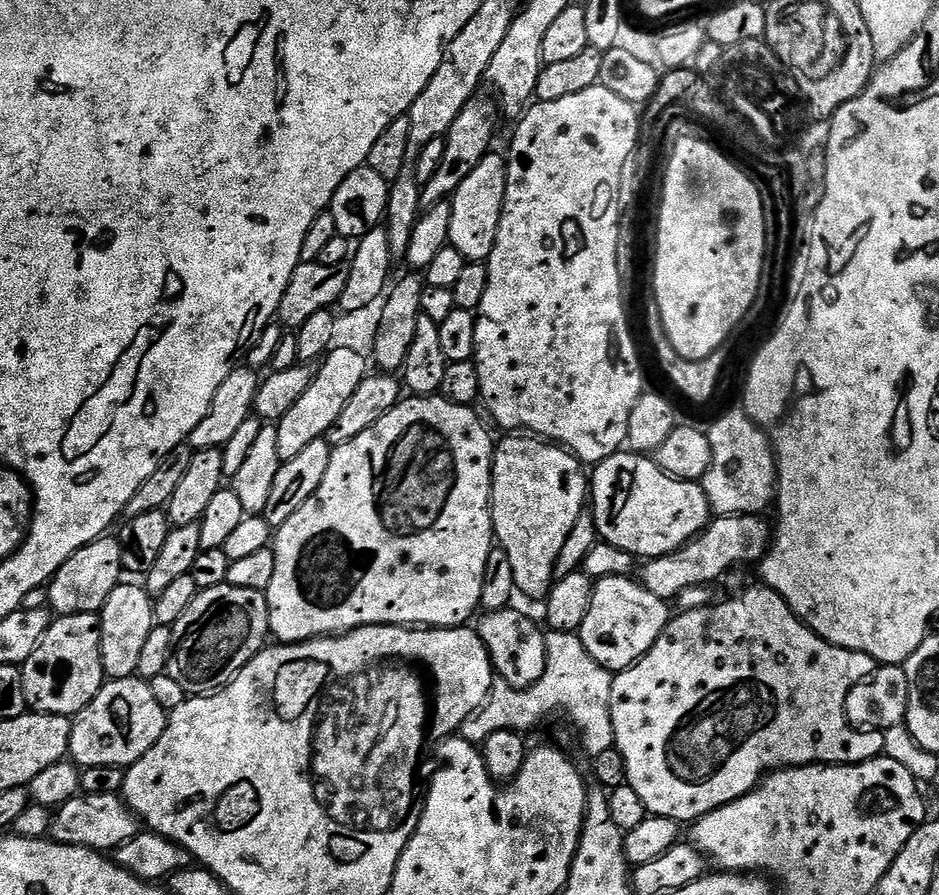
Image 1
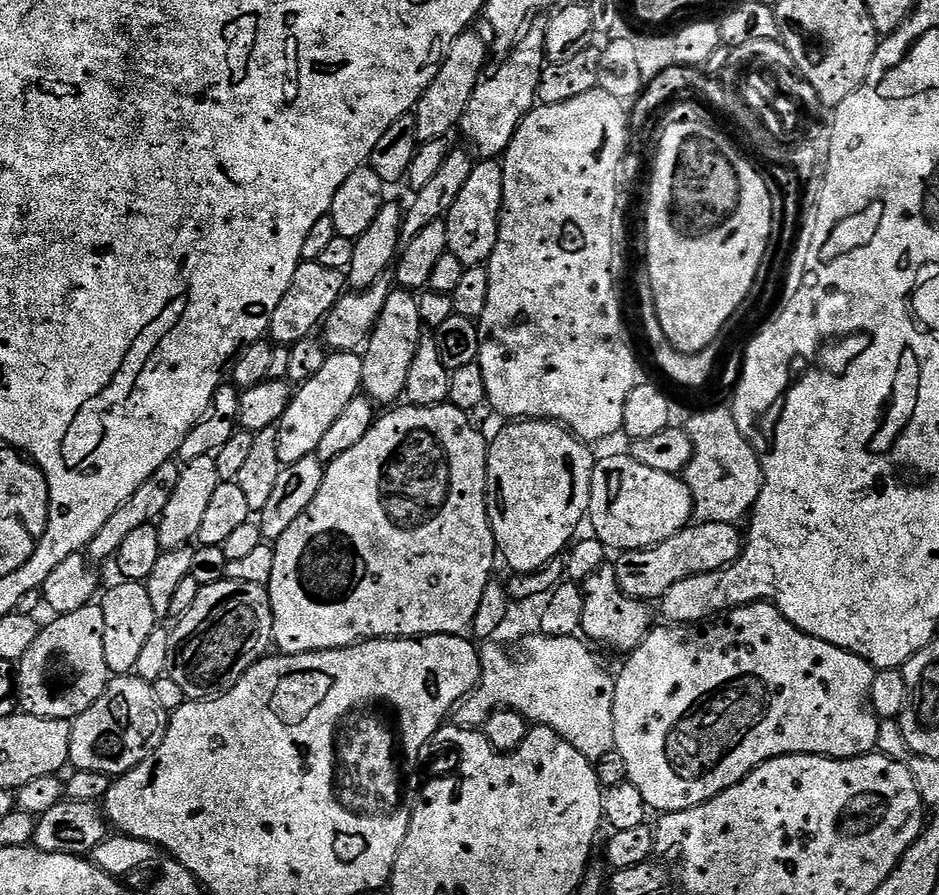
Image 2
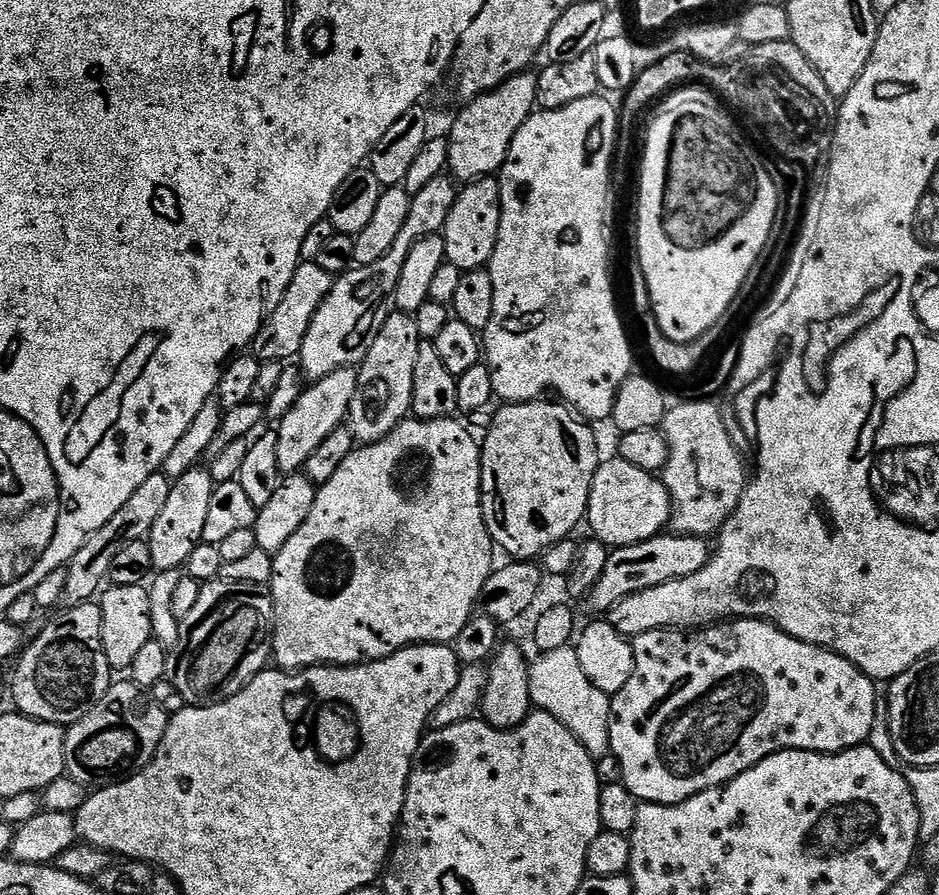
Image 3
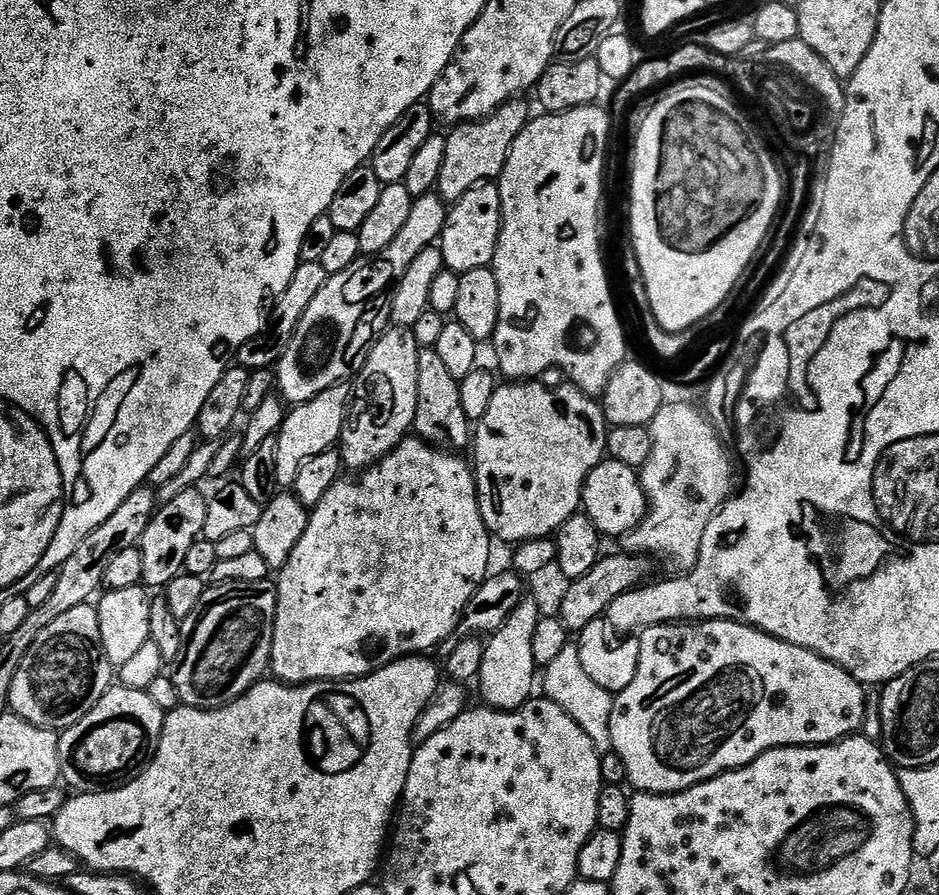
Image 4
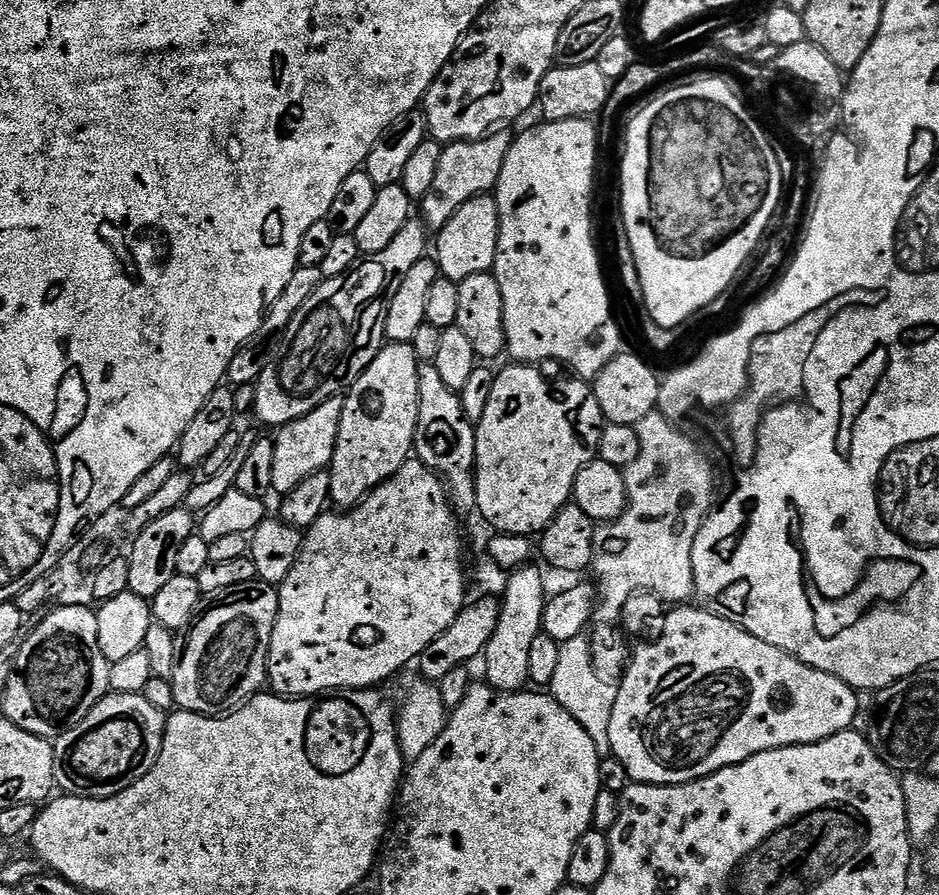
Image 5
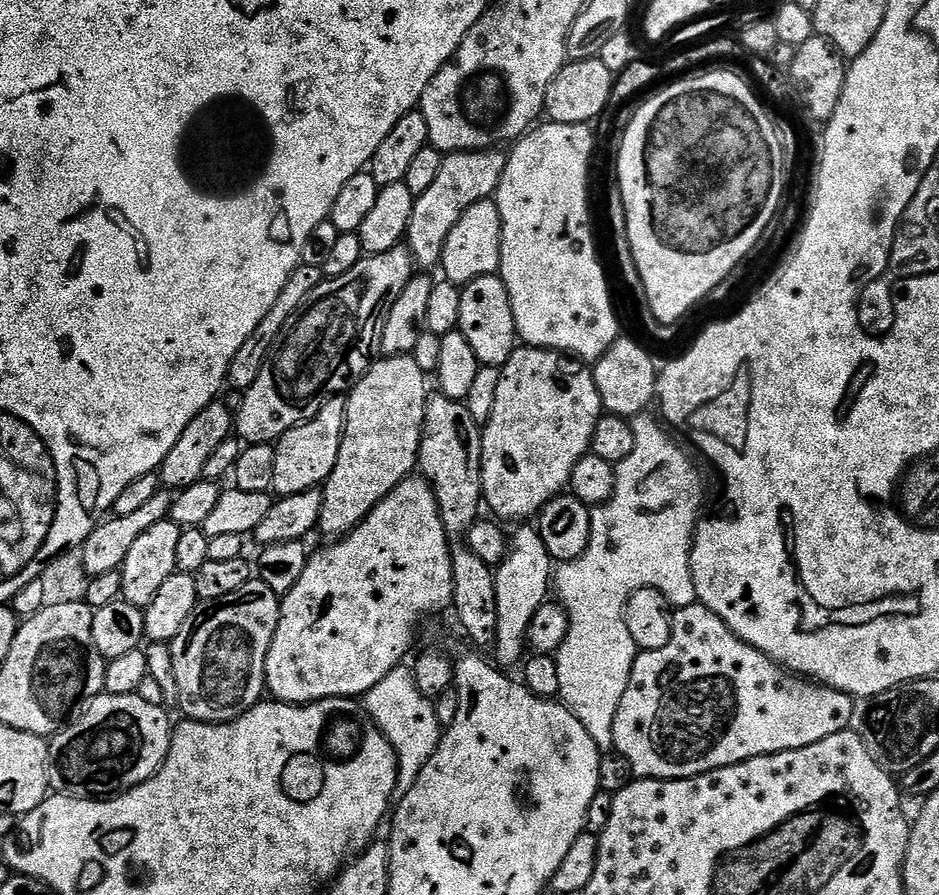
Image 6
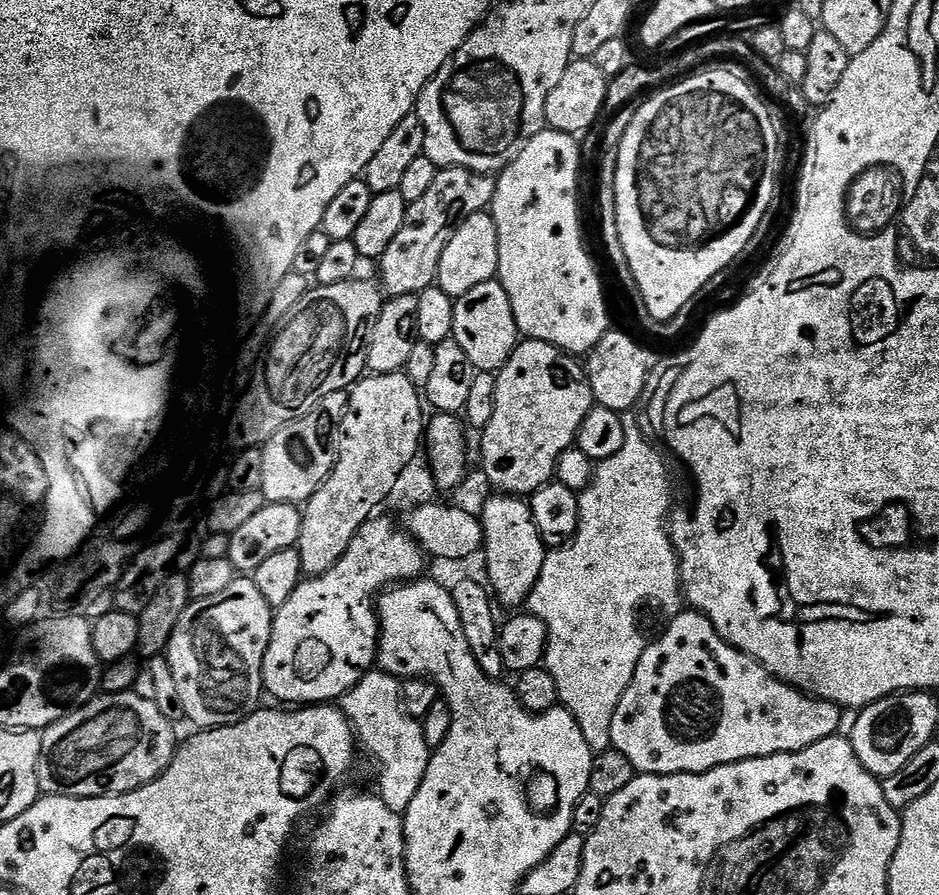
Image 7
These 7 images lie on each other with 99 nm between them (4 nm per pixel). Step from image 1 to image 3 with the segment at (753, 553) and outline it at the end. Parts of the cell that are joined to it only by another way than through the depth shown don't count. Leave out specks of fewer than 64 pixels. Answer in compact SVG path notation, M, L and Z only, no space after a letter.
M661 534L625 548L611 549L606 566L598 582L588 593L586 603L594 611L600 612L596 614L608 614L625 596L645 592L666 582L690 578L690 574L698 574L698 570L708 565L708 560L714 551L713 545L708 543L709 541L702 536Z

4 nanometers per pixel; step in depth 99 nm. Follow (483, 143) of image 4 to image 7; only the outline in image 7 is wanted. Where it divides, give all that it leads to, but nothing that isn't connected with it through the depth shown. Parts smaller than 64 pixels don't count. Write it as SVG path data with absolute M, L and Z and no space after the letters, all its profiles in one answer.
M465 168L439 169L430 190L426 190L423 198L418 198L418 202L409 204L402 230L398 230L394 242L390 242L390 250L386 250L386 254L378 261L379 279L387 295L419 296L433 287L436 284L438 262L442 262L442 250L446 250L446 242L454 238L454 230L458 230L458 226L462 226L462 222L466 222L470 214L491 209L495 193L495 175Z

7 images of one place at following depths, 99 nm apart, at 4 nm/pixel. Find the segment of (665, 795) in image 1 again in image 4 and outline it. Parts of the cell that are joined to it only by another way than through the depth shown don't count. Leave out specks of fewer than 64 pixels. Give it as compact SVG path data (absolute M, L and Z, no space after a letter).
M701 620L699 622L677 622L674 624L656 624L639 633L641 657L638 658L637 674L634 682L621 692L615 693L610 714L610 738L612 751L622 758L628 775L627 783L633 784L636 792L658 792L671 794L693 788L707 780L720 776L723 772L734 772L745 768L762 754L775 748L803 748L818 744L834 744L853 734L859 733L864 726L864 702L866 688L850 675L844 668L838 667L817 652L806 650L802 646L787 644L766 635L758 628L740 624L737 620Z

